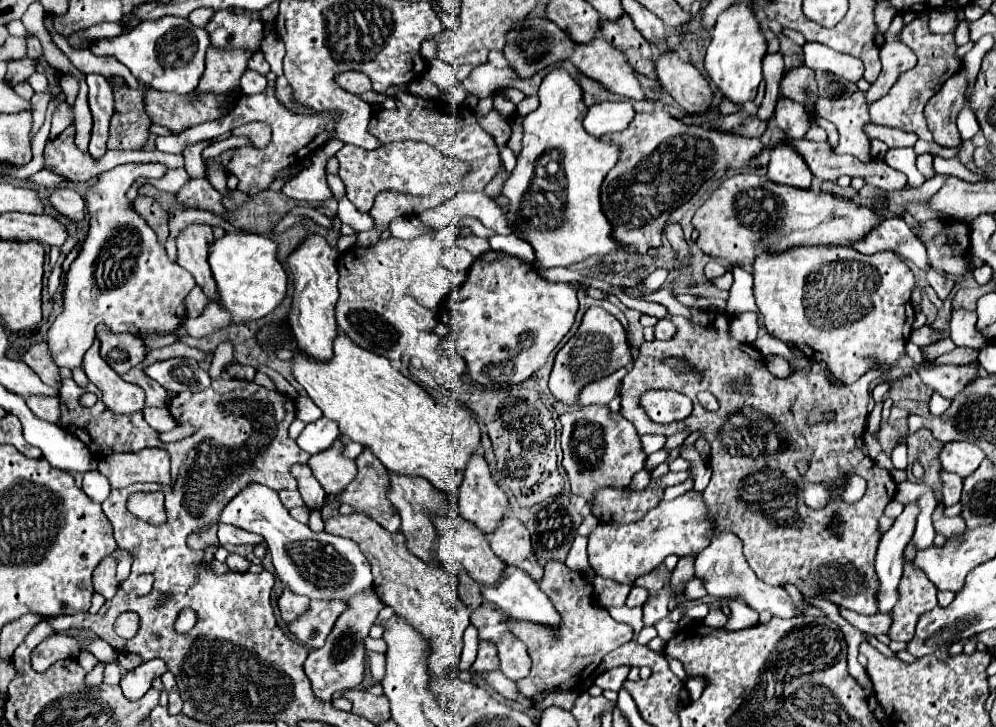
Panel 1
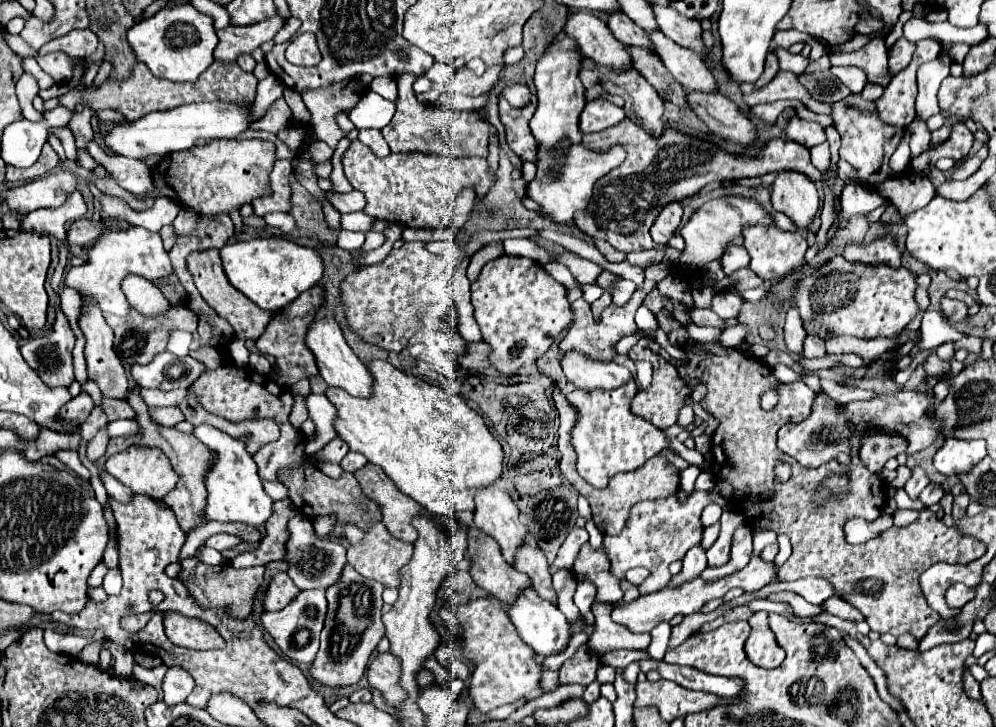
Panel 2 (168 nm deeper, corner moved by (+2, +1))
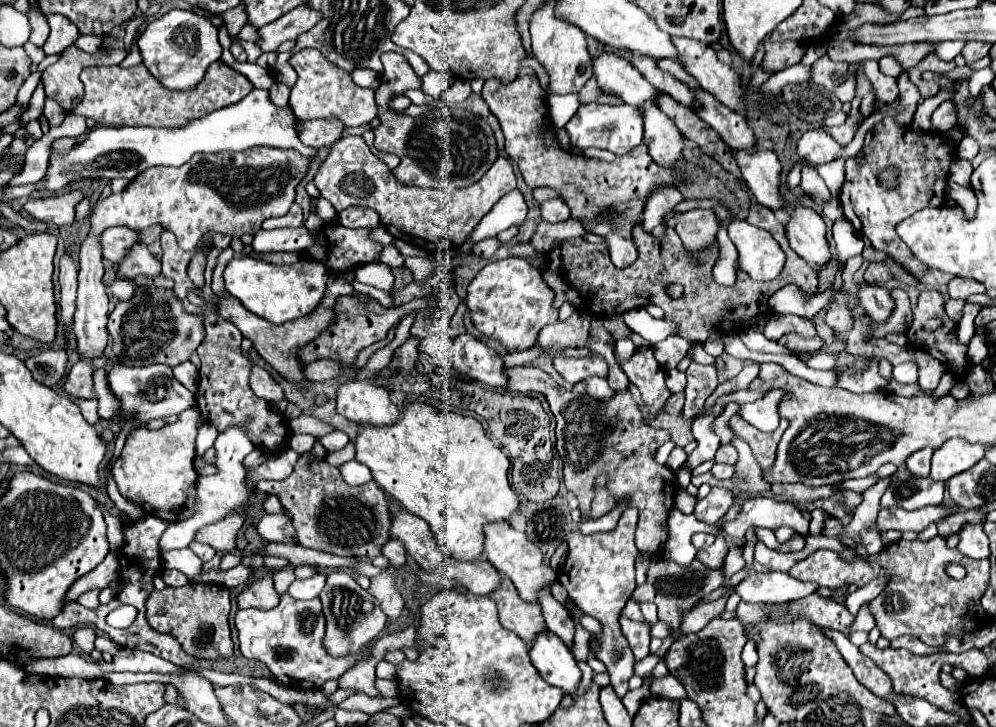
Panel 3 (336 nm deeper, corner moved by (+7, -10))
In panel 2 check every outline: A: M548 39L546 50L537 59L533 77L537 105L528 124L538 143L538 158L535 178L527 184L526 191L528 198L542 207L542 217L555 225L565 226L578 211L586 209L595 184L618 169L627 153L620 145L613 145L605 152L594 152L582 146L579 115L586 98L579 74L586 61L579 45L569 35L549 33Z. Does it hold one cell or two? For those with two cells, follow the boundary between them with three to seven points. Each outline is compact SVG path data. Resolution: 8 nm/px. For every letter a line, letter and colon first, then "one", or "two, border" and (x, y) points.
A: one

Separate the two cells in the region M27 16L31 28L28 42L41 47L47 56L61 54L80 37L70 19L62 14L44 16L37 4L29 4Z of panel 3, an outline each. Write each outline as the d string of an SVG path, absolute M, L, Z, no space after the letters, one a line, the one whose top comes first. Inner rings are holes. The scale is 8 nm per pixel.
M29 4L27 9L28 22L31 28L28 42L42 47L49 37L49 23L37 4Z
M62 14L46 16L49 23L49 37L41 47L45 55L61 54L80 37L78 27Z

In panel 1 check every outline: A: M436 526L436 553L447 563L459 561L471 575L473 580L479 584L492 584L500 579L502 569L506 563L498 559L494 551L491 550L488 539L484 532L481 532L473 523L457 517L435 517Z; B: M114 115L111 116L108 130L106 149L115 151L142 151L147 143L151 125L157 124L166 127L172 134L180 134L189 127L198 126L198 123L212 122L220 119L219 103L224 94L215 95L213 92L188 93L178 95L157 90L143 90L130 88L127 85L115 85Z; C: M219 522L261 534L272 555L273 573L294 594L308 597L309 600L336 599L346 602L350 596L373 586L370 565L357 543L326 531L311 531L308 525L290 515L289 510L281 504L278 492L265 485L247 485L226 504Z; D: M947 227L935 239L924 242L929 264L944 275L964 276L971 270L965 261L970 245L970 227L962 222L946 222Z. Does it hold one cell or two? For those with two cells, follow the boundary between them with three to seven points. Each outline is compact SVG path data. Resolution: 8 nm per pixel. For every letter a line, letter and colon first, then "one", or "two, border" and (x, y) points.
A: one
B: two, border (144, 94), (146, 112), (154, 123)
C: one
D: one

